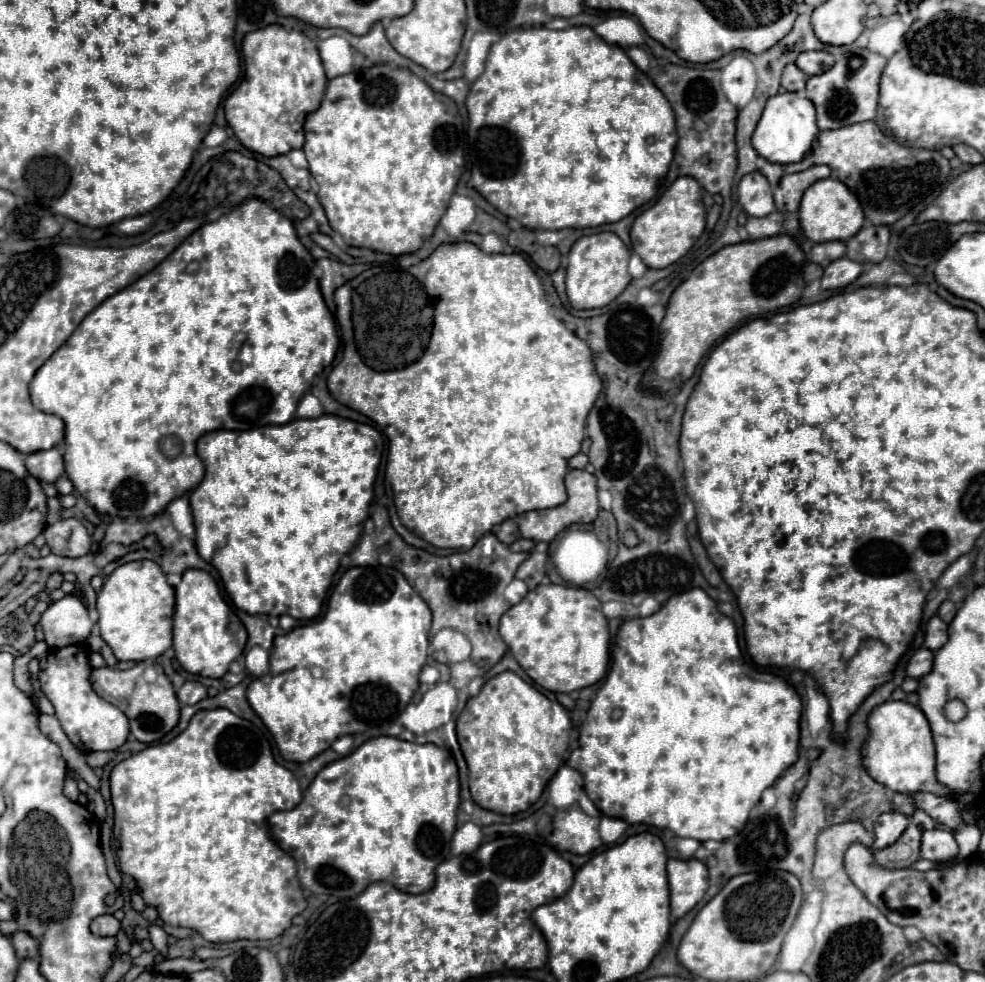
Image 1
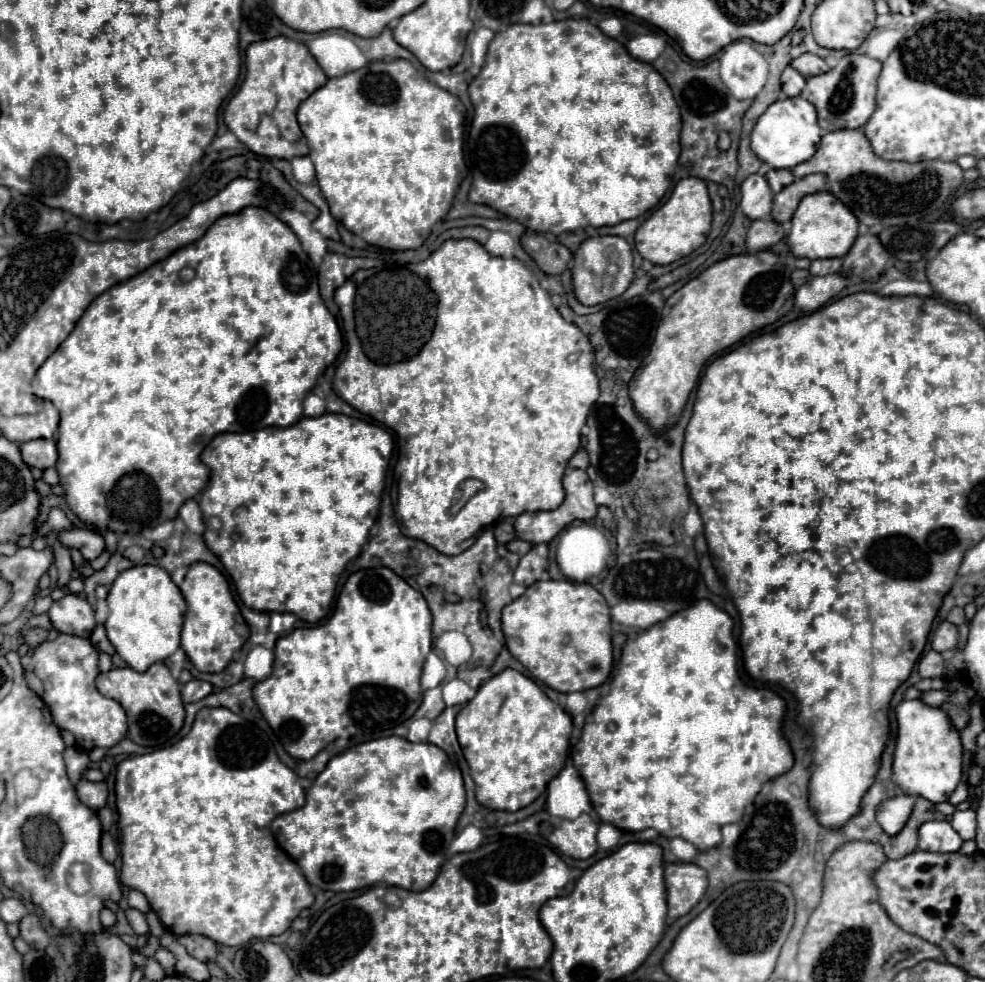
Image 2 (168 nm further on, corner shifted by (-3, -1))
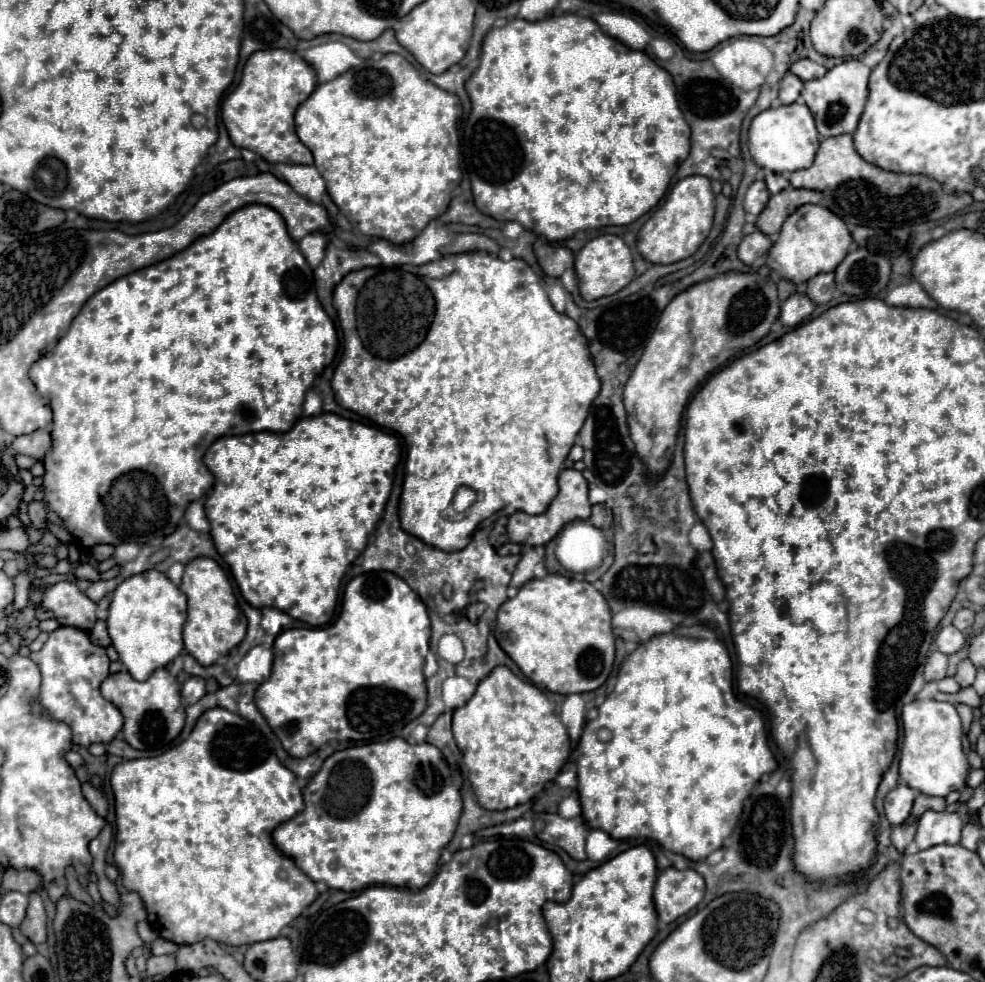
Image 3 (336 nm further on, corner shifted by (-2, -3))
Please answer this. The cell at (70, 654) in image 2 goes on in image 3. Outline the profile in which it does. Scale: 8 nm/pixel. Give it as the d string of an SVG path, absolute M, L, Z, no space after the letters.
M60 626L50 632L48 642L40 652L32 652L30 658L38 664L42 672L42 688L40 702L48 710L54 720L66 722L72 728L72 740L78 746L88 748L94 742L108 744L122 730L122 714L120 710L102 698L100 684L108 676L110 660L106 650L96 646L86 632L78 628Z

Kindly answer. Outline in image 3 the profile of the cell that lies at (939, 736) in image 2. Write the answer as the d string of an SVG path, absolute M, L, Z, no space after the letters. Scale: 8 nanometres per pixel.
M914 700L902 708L902 726L904 726L904 744L900 750L900 778L914 790L926 796L948 796L952 790L962 790L966 786L968 762L962 752L962 722L956 708L948 702L936 700Z

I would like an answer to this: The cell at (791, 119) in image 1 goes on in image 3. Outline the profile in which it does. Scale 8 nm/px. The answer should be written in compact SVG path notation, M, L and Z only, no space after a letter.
M794 102L788 106L768 108L760 112L748 133L748 147L751 158L762 168L768 168L778 174L790 174L802 168L810 168L820 144L820 134L816 132L814 118L810 108L804 102Z

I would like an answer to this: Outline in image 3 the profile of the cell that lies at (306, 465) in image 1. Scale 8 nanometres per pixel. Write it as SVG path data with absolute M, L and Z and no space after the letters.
M330 412L300 418L292 430L282 432L282 434L280 432L256 432L256 434L244 434L244 436L218 438L204 454L204 464L216 478L212 492L206 496L204 510L206 510L206 518L210 522L210 536L214 540L214 546L220 552L220 556L224 558L224 562L230 566L232 576L234 576L244 600L248 604L252 604L254 608L266 608L266 606L278 608L278 610L290 614L292 618L302 620L310 626L324 626L334 616L338 588L340 588L340 582L342 582L342 576L344 576L348 564L352 564L364 552L370 534L374 532L378 520L382 518L386 500L390 496L394 466L398 464L398 458L400 458L400 442L394 434L378 430L376 426L366 426L360 422L346 420L346 418L342 418L338 414L330 414Z

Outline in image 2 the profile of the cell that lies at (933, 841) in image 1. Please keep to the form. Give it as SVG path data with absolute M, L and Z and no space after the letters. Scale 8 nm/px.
M949 820L925 822L919 828L919 850L927 852L957 852L963 840L953 830Z

